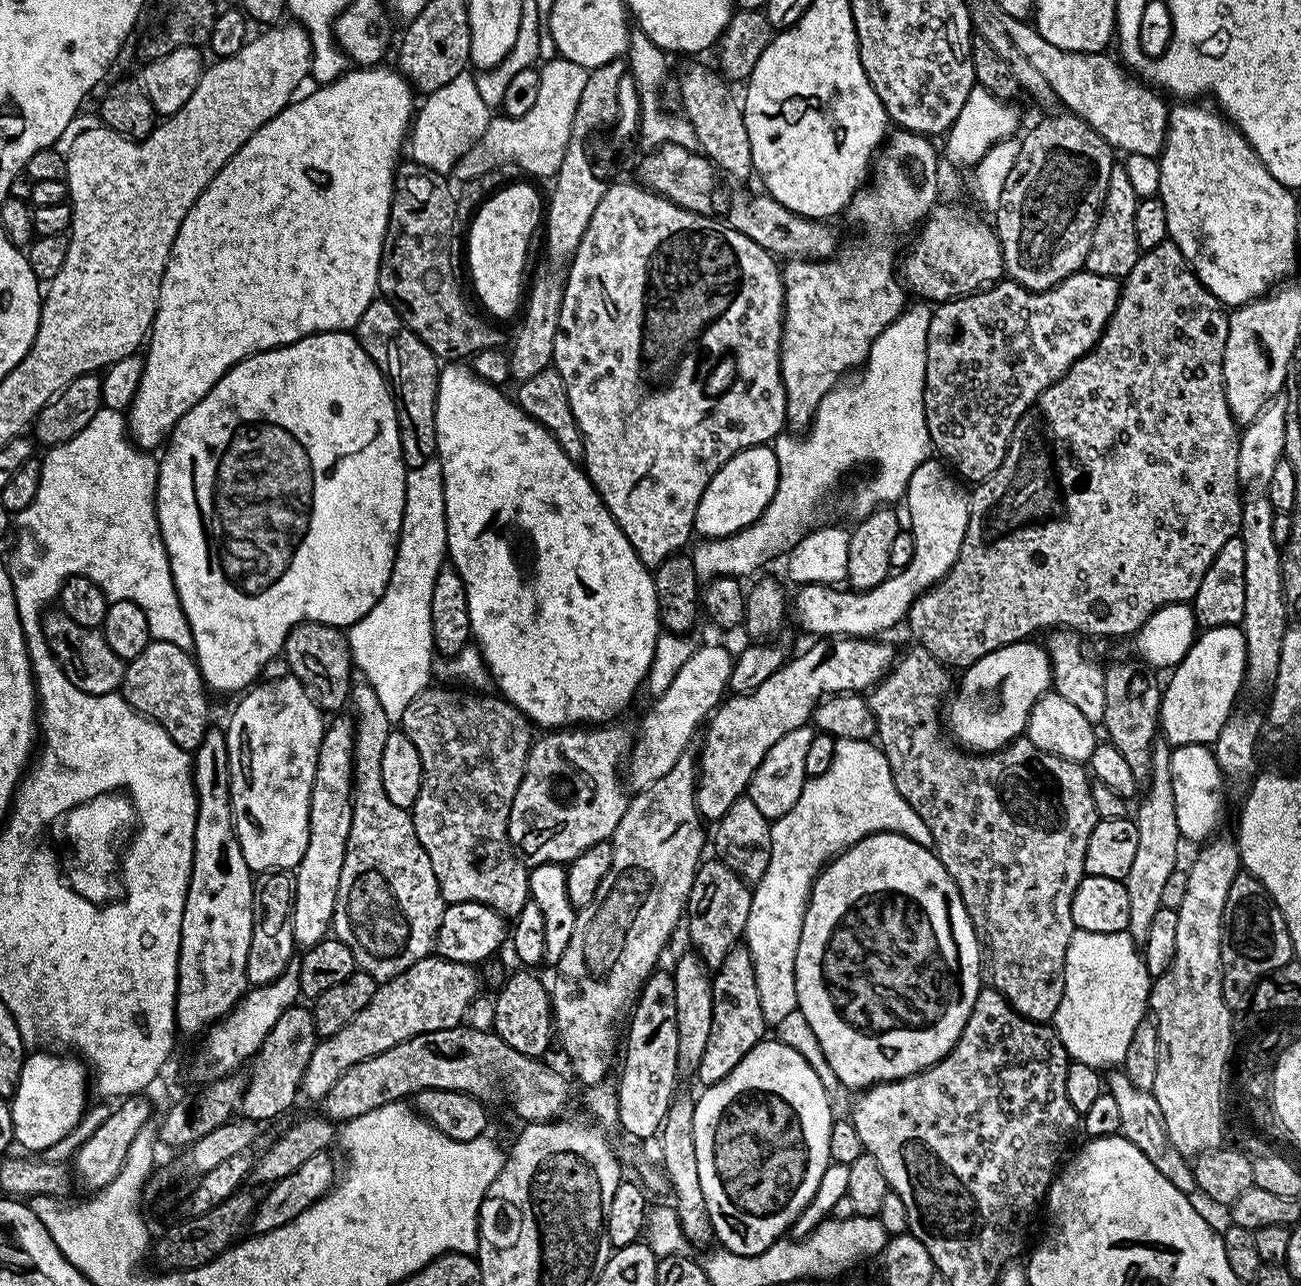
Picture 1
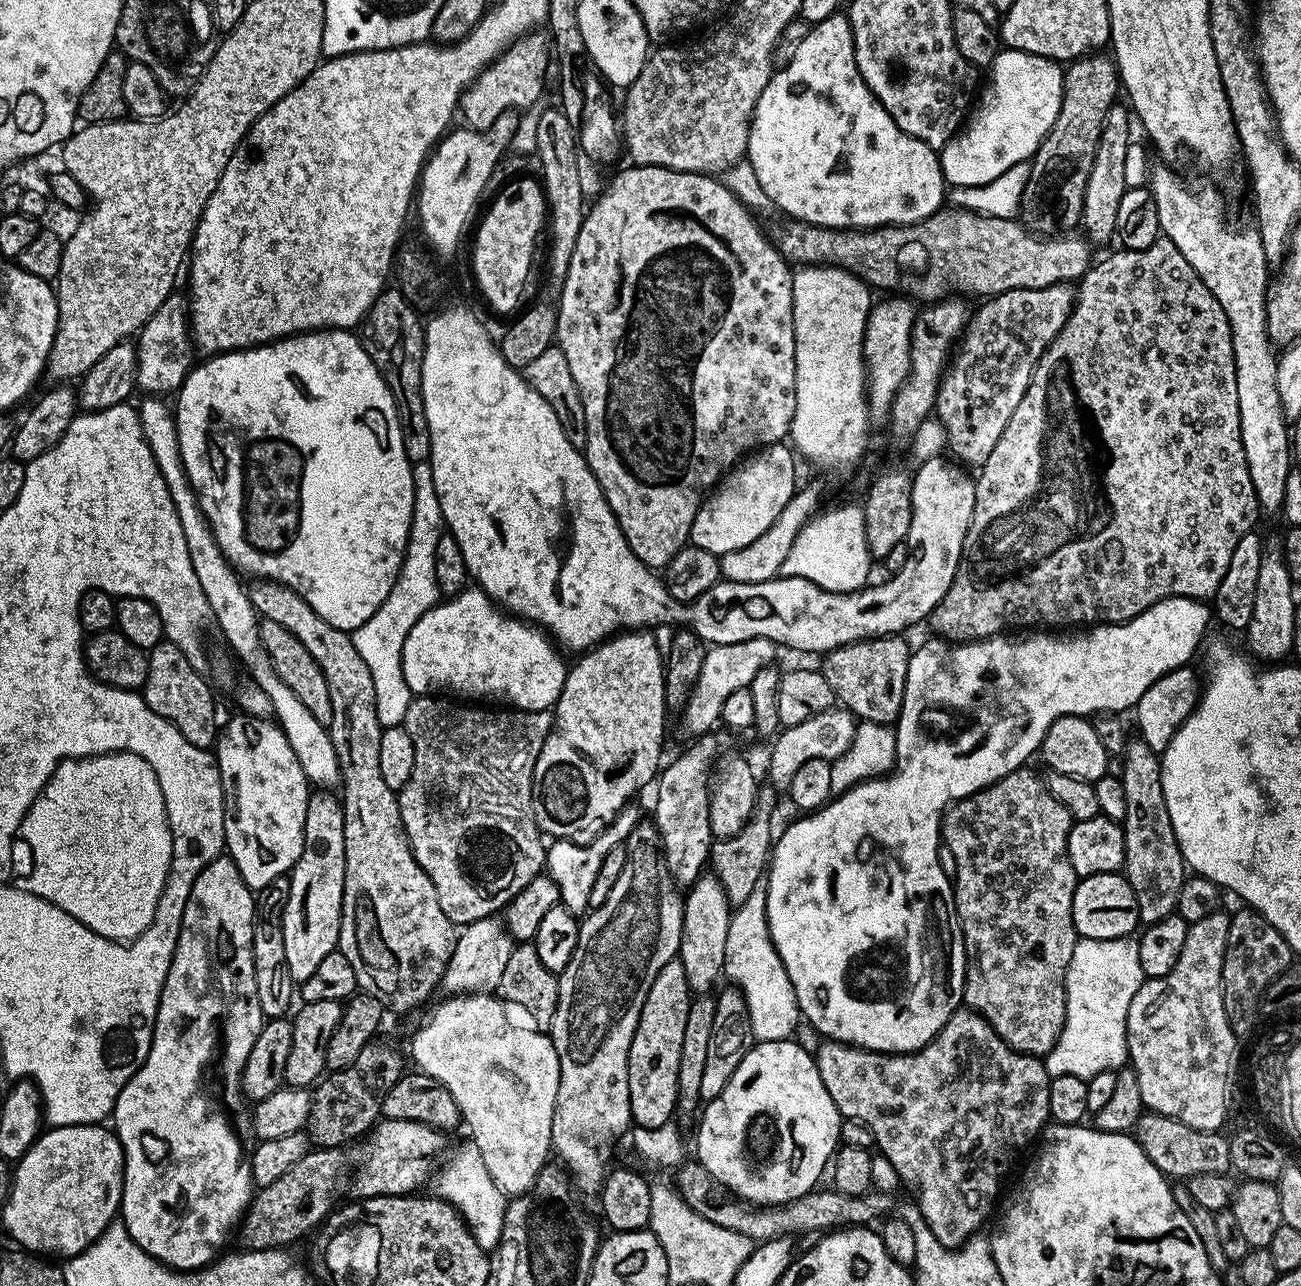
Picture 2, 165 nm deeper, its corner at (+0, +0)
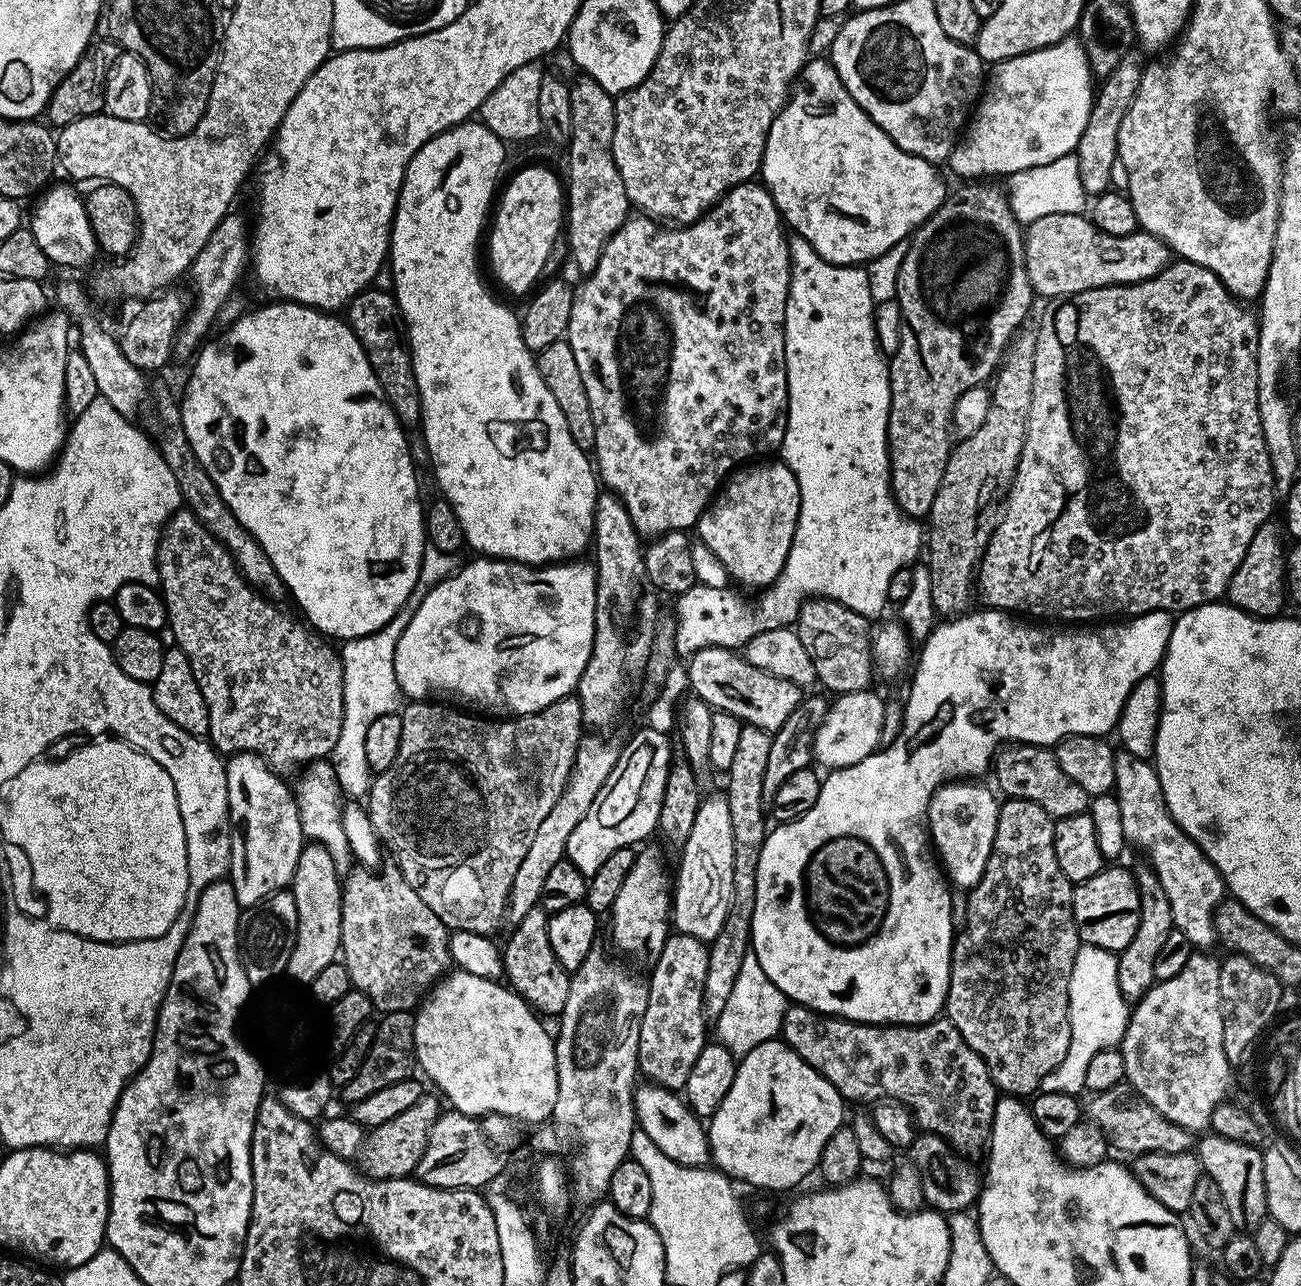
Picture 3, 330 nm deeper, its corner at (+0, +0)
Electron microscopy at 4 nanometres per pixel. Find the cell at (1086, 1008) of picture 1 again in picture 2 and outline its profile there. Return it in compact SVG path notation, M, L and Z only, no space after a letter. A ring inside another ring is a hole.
M1077 939L1070 958L1066 990L1064 1029L1058 1042L1043 1057L1049 1077L1074 1074L1088 1080L1099 1072L1111 1072L1125 1067L1128 1060L1128 1011L1134 994L1138 994L1146 977L1138 962L1136 940Z

